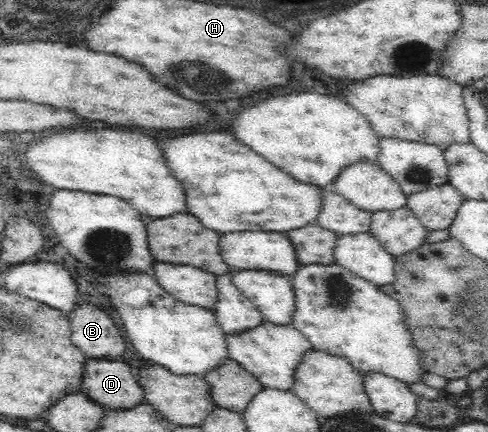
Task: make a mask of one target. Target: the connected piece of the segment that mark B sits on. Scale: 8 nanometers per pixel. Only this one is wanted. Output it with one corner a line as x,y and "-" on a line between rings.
80,301
76,309
67,314
67,318
69,318
71,330
70,340
87,359
106,359
107,361
122,359
125,353
125,341
111,316
105,311

